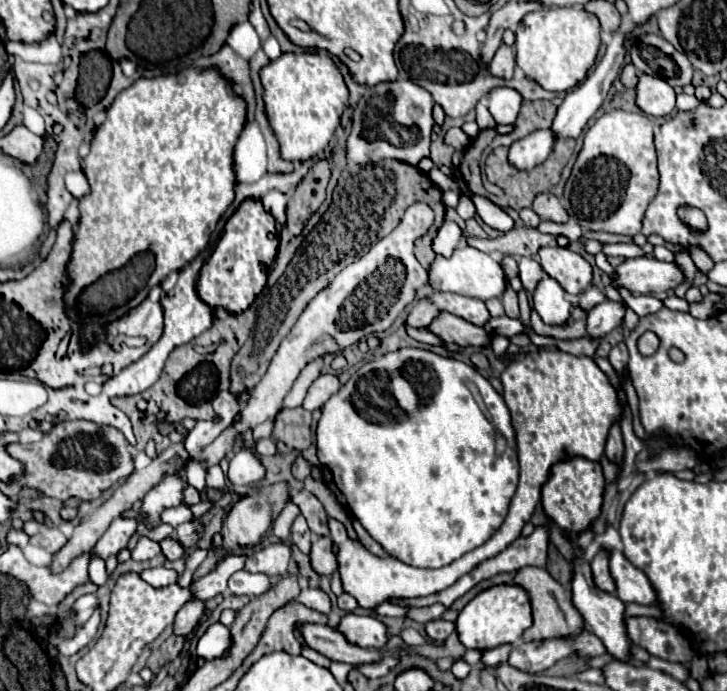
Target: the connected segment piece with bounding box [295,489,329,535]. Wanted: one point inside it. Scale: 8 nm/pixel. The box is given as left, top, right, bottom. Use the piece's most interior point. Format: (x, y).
(310, 506)

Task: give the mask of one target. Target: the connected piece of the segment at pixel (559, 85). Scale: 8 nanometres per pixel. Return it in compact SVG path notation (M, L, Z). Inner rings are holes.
M553 7L527 13L515 35L517 35L517 65L523 69L527 79L537 81L543 89L565 93L573 89L587 77L587 71L593 67L599 45L601 45L601 27L597 17L585 9L575 7Z

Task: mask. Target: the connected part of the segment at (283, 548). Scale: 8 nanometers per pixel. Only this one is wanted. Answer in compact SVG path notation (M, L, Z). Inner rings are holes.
M287 543L267 545L249 555L245 563L245 571L249 573L265 573L265 575L285 575L291 565L291 547Z

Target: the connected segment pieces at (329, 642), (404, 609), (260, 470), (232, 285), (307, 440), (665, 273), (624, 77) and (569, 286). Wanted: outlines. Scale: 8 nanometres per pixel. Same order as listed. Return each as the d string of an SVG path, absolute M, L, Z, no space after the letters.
M305 623L301 627L301 633L305 637L305 643L319 651L321 655L329 657L331 661L341 661L349 665L365 665L365 663L377 663L383 659L383 653L377 649L365 649L357 647L355 643L349 643L345 635L341 635L337 629L329 625L311 625Z
M385 601L385 603L381 603L381 605L375 609L375 613L377 613L377 615L387 615L387 617L407 617L409 609L411 609L409 605L395 605L395 603Z
M243 445L241 451L231 459L227 477L233 485L253 485L265 479L265 467L253 449Z
M247 199L225 223L225 233L209 261L203 265L197 281L197 293L209 307L225 307L229 313L245 311L261 293L267 281L269 267L275 261L279 247L275 217L261 201Z
M303 407L283 409L277 413L277 423L273 431L275 441L283 441L289 447L309 447L311 445L311 411Z
M655 257L625 259L617 267L617 279L613 281L615 287L627 287L631 293L661 293L681 283L685 283L683 269L675 261L663 263Z
M627 63L621 71L621 81L625 87L635 87L637 85L637 69L633 67L633 63Z
M541 247L539 263L549 277L559 281L569 295L581 295L591 287L593 269L575 251L567 247Z

